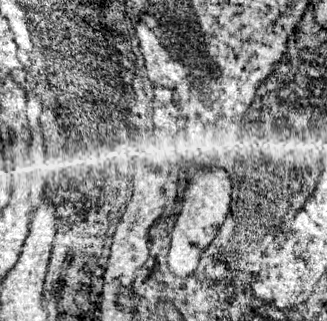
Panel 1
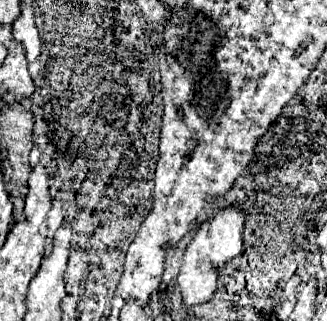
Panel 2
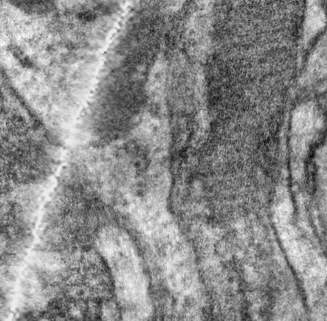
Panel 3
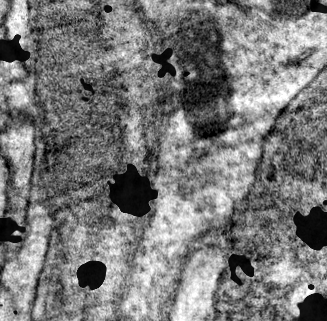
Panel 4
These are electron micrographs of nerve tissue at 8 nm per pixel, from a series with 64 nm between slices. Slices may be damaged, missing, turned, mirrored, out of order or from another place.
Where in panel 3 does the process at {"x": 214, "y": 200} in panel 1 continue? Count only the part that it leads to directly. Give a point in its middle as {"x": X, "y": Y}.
{"x": 132, "y": 284}

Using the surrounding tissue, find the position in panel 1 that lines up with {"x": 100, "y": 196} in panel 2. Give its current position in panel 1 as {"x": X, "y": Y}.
{"x": 83, "y": 189}

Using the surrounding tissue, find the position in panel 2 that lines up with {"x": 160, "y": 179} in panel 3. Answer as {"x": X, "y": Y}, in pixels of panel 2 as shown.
{"x": 166, "y": 184}

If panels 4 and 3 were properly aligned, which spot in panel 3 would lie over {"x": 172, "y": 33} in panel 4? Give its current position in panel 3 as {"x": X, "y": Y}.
{"x": 158, "y": 31}

